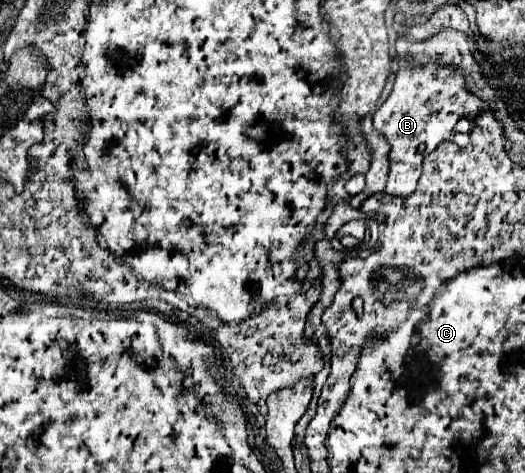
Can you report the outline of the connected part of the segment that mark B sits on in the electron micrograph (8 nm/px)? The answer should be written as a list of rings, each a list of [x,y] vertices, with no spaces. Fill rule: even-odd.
[[[399,59],[399,73],[393,91],[373,115],[373,127],[381,135],[385,135],[391,145],[391,153],[389,153],[391,173],[385,189],[387,193],[401,197],[411,195],[421,177],[423,157],[431,153],[441,141],[453,141],[459,147],[466,145],[465,139],[460,140],[453,133],[455,123],[461,117],[473,119],[481,111],[488,110],[489,105],[485,105],[479,97],[471,95],[463,85],[465,79],[459,69],[439,67],[437,63],[429,63],[429,65],[417,63],[413,69],[409,69],[407,63]]]

